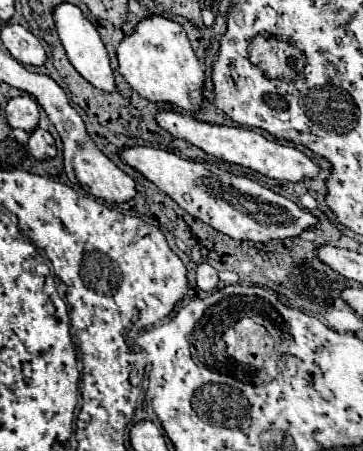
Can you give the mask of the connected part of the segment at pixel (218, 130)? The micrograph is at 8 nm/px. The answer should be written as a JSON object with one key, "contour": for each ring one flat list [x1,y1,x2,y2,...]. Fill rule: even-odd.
{"contour":[[166,109,156,113,156,123,162,129,166,129,172,137,184,139,184,141,204,149,208,155,214,155,214,157,218,157,222,161,228,161,228,163,234,163,234,165,248,167,248,169,258,171,258,173,262,173,266,177,272,177,272,179,300,181,304,177,316,177,318,175,318,165,312,163,302,151,298,151,296,147,278,145,274,141,268,141,252,129,204,123,204,121,198,121,190,115,182,115,182,113,176,113,176,111,166,111]]}

